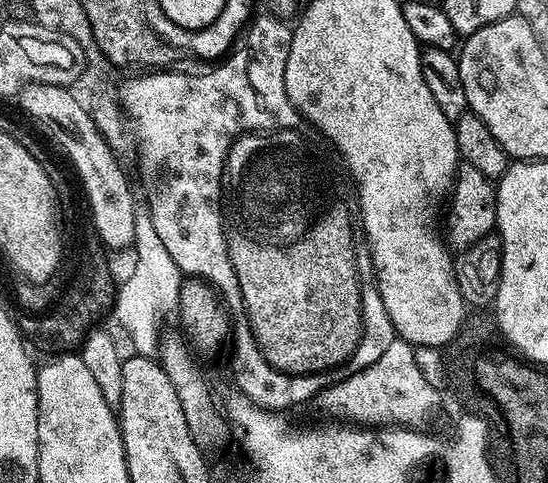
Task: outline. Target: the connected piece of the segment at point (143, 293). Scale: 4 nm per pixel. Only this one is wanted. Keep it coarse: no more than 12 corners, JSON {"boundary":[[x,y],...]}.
{"boundary":[[136,214],[136,262],[114,314],[137,354],[156,357],[160,324],[180,308],[182,274]]}

